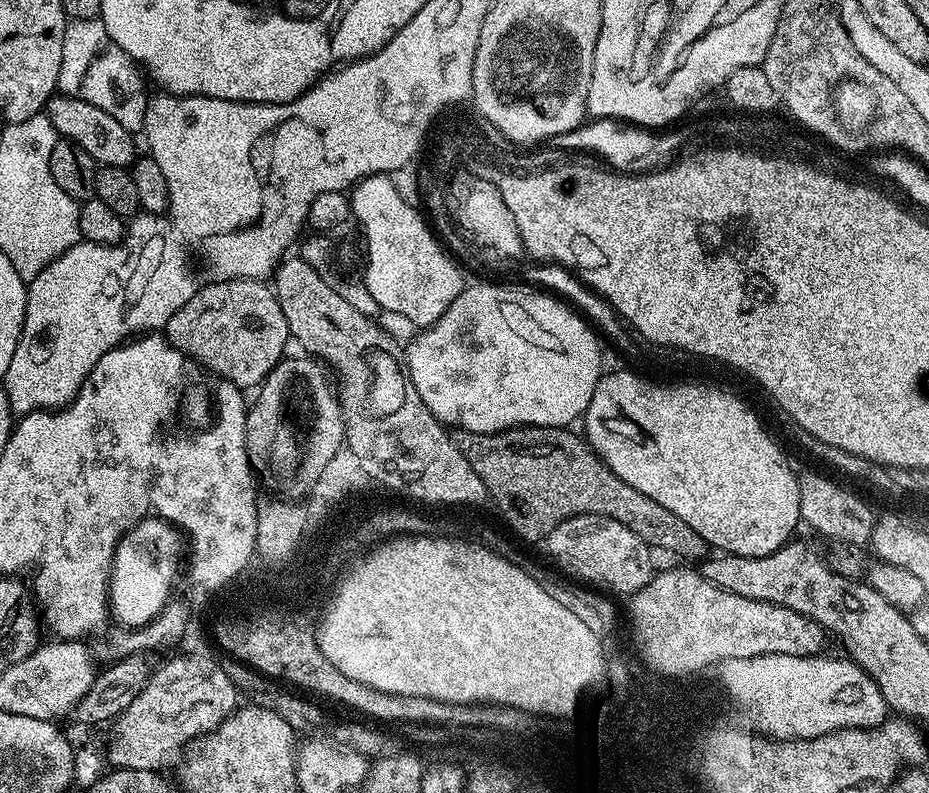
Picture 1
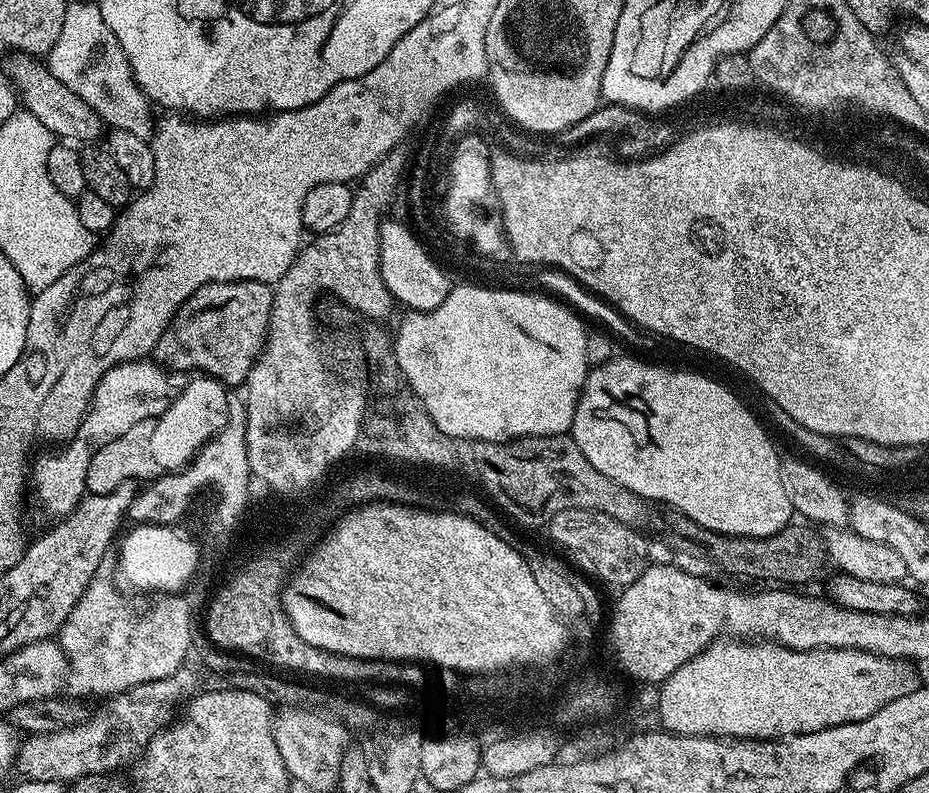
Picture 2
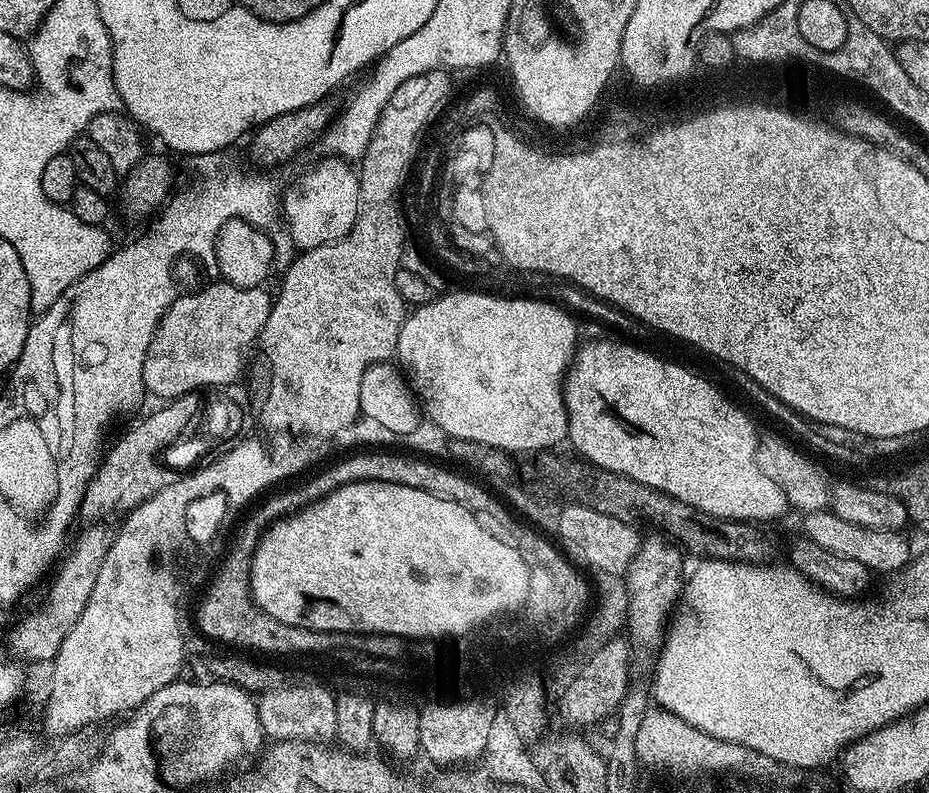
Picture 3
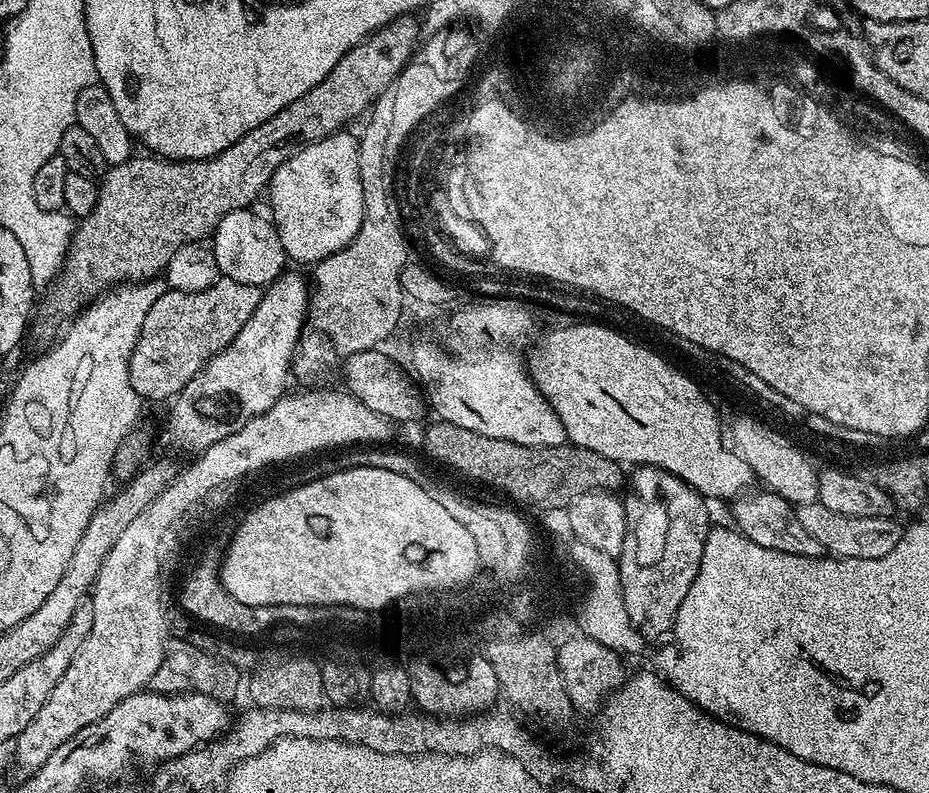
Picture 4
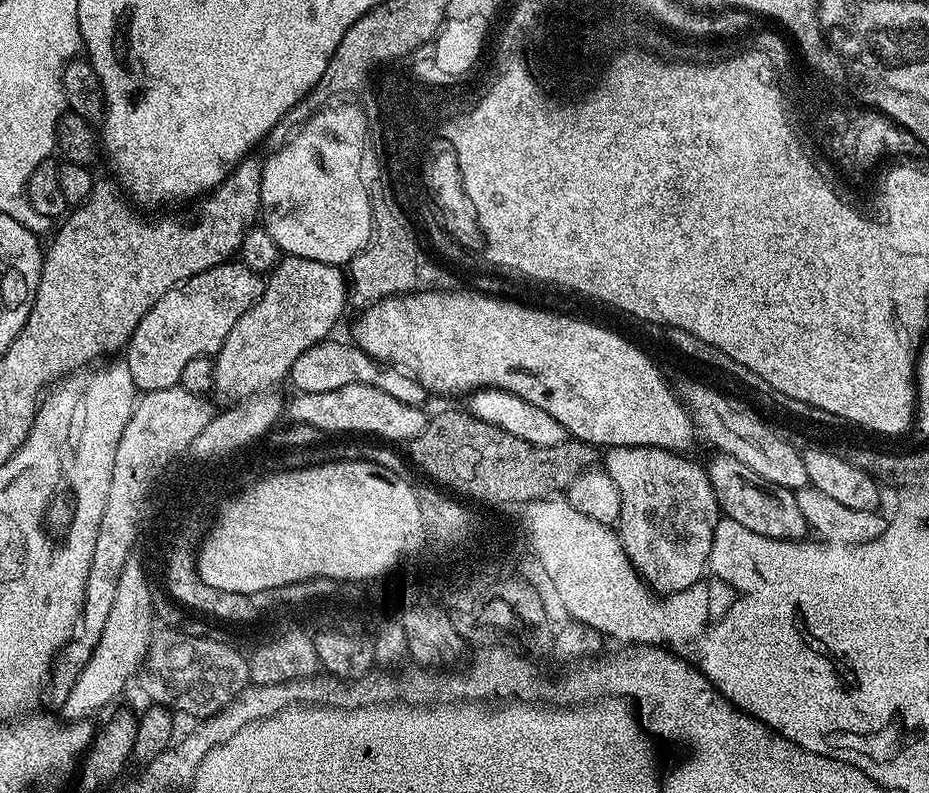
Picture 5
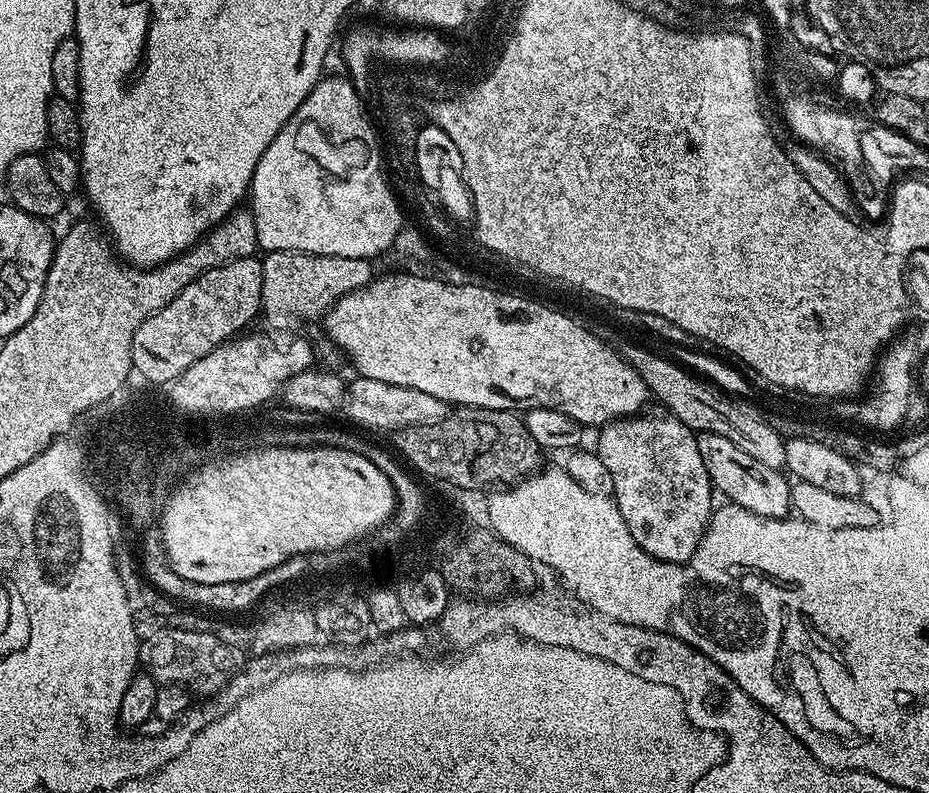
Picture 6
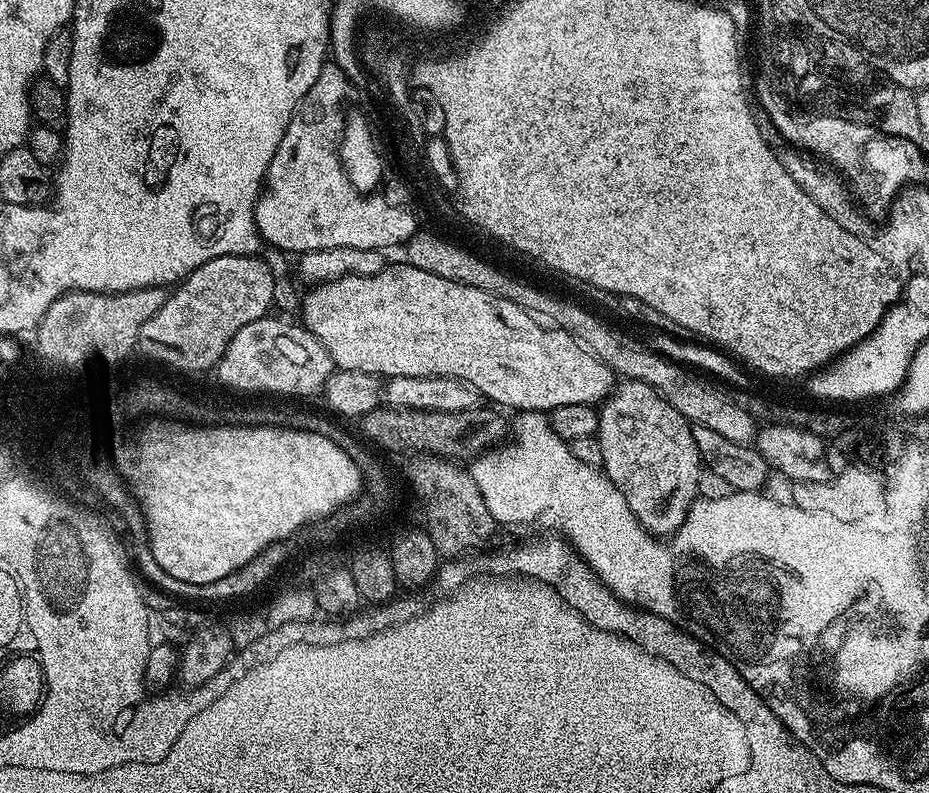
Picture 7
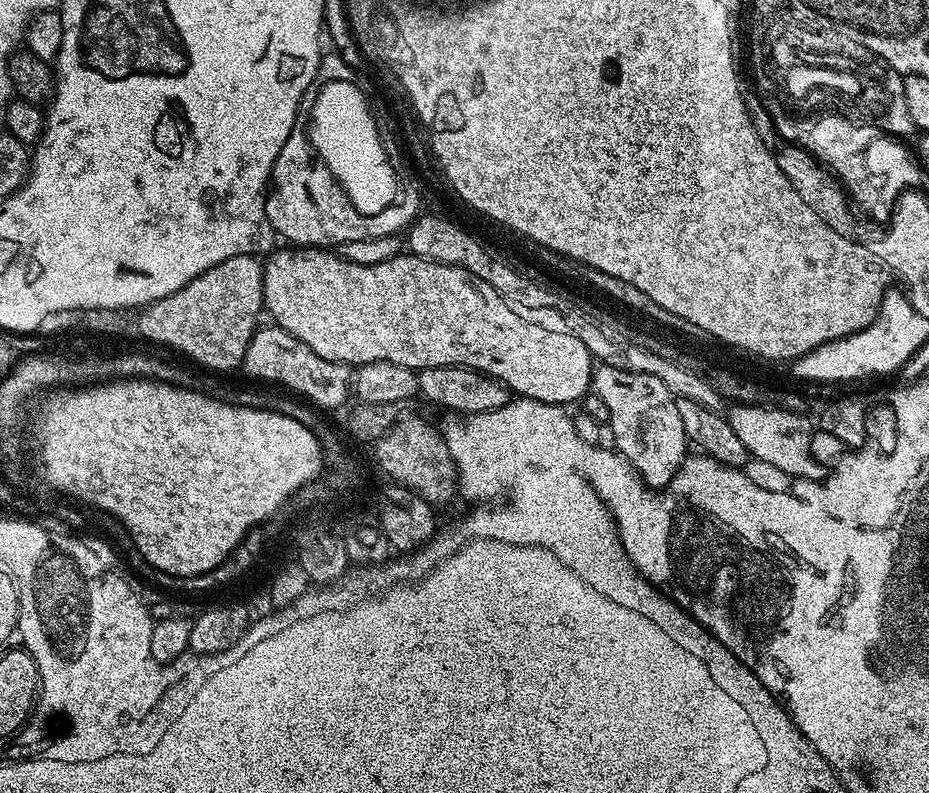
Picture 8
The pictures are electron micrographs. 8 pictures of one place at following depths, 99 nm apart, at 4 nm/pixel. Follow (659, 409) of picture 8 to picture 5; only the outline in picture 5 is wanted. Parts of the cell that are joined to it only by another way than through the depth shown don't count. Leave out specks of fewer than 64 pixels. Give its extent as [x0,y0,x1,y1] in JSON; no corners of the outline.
[605,447,722,596]

